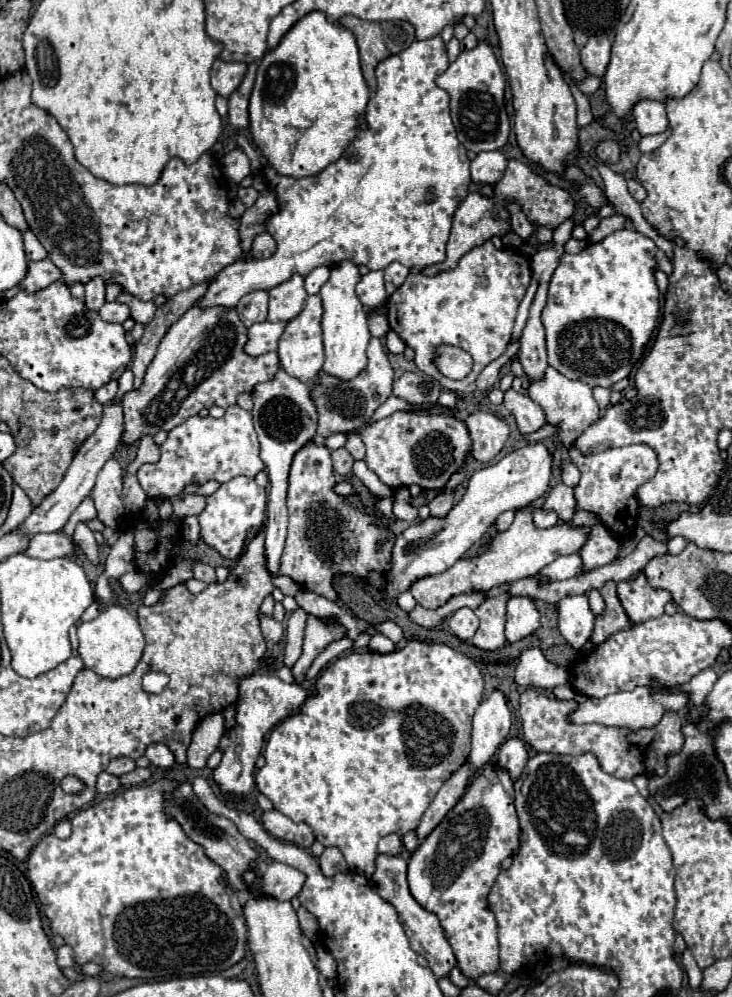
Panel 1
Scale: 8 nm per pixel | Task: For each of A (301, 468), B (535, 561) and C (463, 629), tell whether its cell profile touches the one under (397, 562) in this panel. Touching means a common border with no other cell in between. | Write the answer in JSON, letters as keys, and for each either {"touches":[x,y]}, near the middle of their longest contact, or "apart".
{"A":{"touches":[390,555]},"B":{"touches":[439,573]},"C":"apart"}

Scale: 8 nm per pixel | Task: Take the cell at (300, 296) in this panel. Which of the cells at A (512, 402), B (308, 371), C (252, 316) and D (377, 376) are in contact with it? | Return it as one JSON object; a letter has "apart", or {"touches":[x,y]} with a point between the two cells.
{"A":"apart","B":{"touches":[301,310]},"C":{"touches":[268,305]},"D":"apart"}

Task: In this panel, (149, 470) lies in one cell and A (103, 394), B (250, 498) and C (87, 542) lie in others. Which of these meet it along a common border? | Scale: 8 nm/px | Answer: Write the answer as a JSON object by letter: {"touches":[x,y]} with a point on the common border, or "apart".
{"A":"apart","B":{"touches":[238,476]},"C":"apart"}

